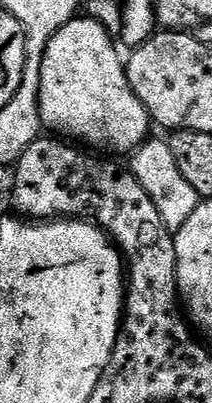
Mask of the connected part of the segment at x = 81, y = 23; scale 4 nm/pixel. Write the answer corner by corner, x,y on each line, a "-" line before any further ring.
77,16
63,25
43,53
39,114
41,125
63,139
96,152
126,156
147,141
152,121
130,88
127,67
115,45
113,36
90,17

